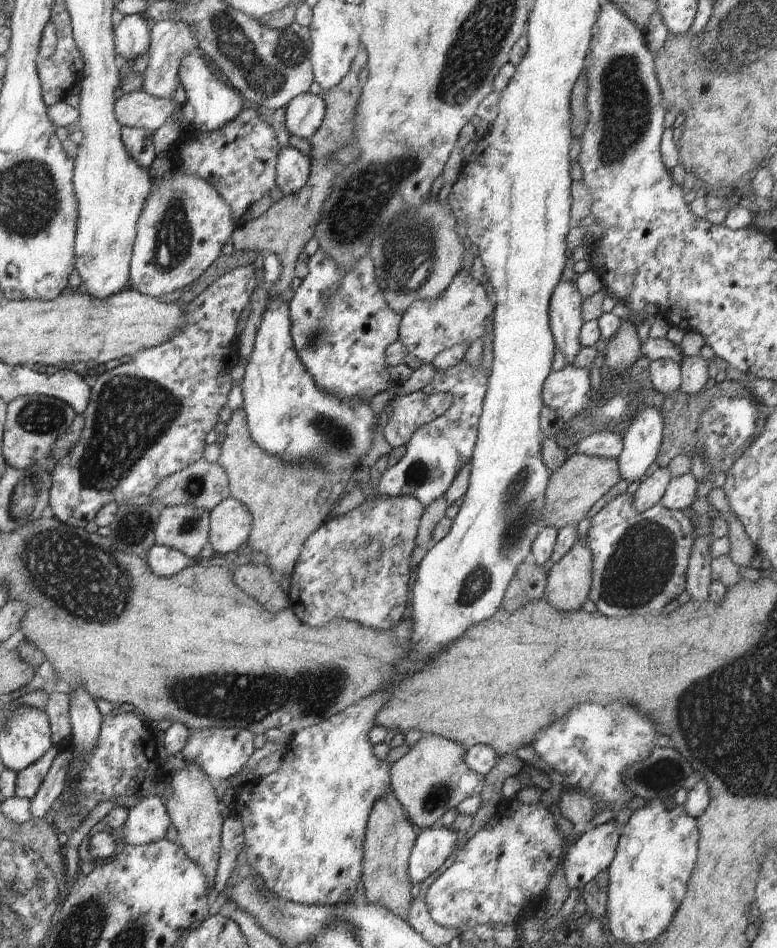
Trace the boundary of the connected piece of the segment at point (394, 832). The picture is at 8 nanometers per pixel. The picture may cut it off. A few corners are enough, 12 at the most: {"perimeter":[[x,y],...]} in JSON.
{"perimeter":[[393,793],[367,818],[361,883],[368,905],[403,921],[415,901],[416,839]]}

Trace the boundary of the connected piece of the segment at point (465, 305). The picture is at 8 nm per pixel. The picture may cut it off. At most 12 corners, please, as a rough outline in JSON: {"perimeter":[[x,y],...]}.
{"perimeter":[[469,269],[401,315],[423,363],[493,332],[494,305]]}

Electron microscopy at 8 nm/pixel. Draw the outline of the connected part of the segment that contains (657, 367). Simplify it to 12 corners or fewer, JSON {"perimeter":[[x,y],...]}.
{"perimeter":[[672,359],[649,364],[653,387],[665,397],[681,387],[681,366]]}

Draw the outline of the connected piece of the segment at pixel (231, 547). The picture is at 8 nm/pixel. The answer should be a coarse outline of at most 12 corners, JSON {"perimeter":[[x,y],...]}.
{"perimeter":[[226,497],[209,512],[217,556],[236,556],[248,542],[251,512]]}

